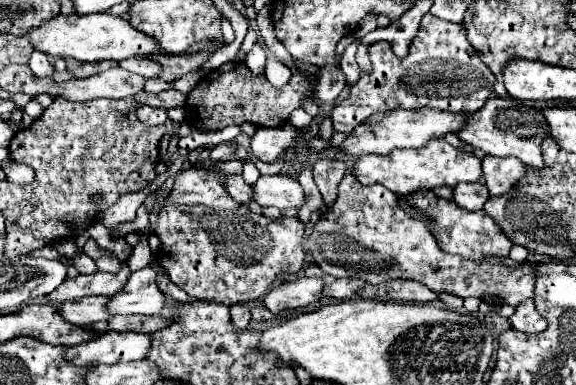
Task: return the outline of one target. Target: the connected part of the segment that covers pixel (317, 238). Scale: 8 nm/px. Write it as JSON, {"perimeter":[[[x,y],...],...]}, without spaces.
{"perimeter":[[[351,172],[345,174],[345,178],[339,184],[339,194],[333,204],[331,214],[323,216],[311,234],[305,238],[305,252],[311,254],[311,260],[329,276],[333,278],[363,278],[367,284],[387,284],[397,278],[401,280],[415,280],[423,282],[433,292],[447,292],[461,298],[475,296],[485,302],[497,302],[517,306],[525,298],[533,298],[533,284],[535,274],[529,266],[523,268],[507,268],[501,264],[487,264],[487,262],[471,262],[467,258],[451,256],[443,250],[439,250],[439,244],[435,242],[435,236],[431,230],[419,222],[409,218],[399,206],[397,196],[389,192],[385,186],[363,186]]]}

